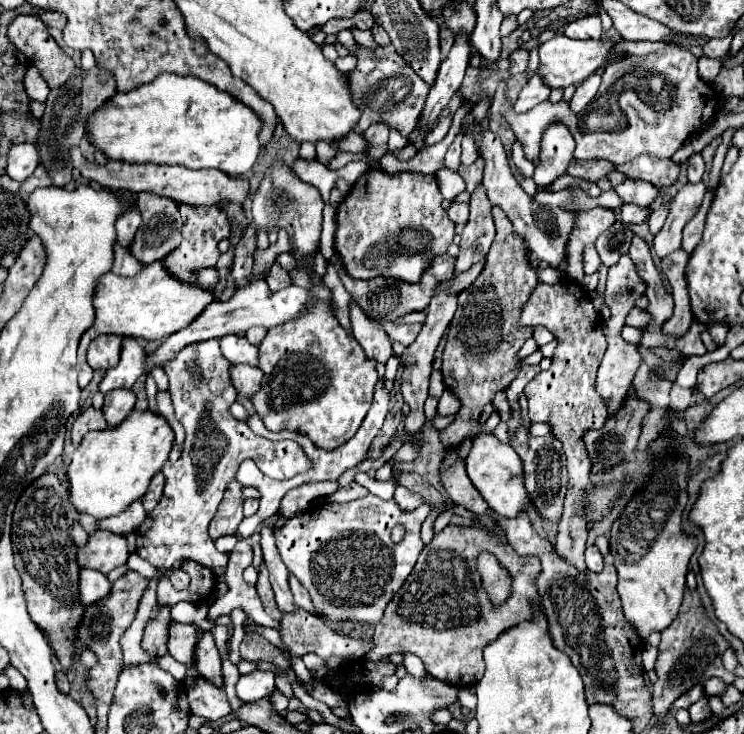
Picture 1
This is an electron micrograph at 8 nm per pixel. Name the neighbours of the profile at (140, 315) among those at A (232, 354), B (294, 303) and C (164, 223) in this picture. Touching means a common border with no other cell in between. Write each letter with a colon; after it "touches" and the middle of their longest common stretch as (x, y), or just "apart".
A: apart
B: touches (190, 322)
C: touches (153, 262)

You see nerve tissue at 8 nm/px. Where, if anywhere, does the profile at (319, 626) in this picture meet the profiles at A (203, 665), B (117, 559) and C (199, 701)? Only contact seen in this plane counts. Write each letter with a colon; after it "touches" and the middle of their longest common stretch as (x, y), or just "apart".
A: apart
B: apart
C: apart

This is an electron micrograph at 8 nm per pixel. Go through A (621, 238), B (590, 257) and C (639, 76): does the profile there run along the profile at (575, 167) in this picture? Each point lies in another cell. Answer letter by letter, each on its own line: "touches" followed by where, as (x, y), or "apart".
A: apart
B: apart
C: touches (596, 158)

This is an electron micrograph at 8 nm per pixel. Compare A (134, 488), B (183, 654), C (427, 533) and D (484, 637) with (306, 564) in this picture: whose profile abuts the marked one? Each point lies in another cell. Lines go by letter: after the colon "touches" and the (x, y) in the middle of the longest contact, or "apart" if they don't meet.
A: apart
B: apart
C: touches (420, 529)
D: touches (401, 585)

